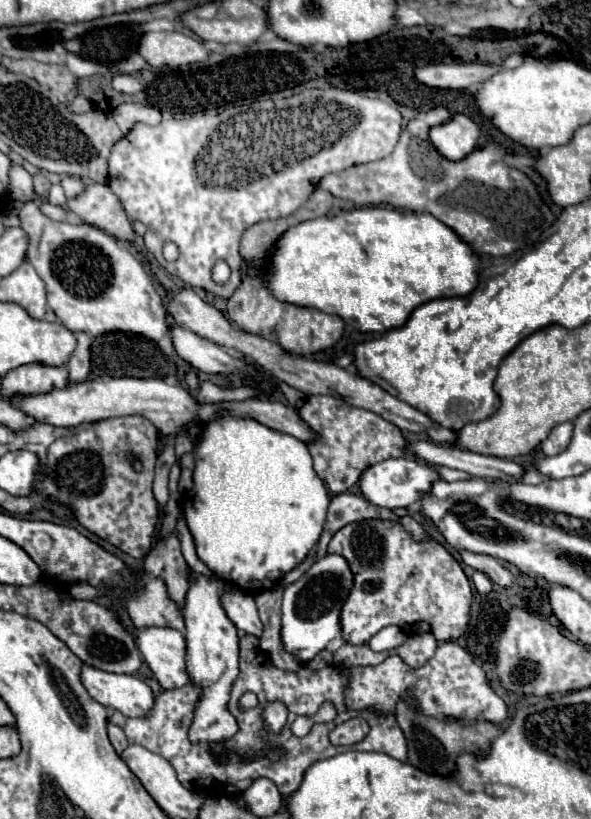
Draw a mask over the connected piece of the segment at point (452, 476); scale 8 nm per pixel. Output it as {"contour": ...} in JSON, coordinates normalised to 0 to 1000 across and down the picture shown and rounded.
{"contour":[[[734,569],[745,581],[755,586],[755,589],[772,589],[772,586],[795,586],[799,581],[792,576],[778,576],[778,574],[765,574],[765,571],[745,571],[745,569]]]}

